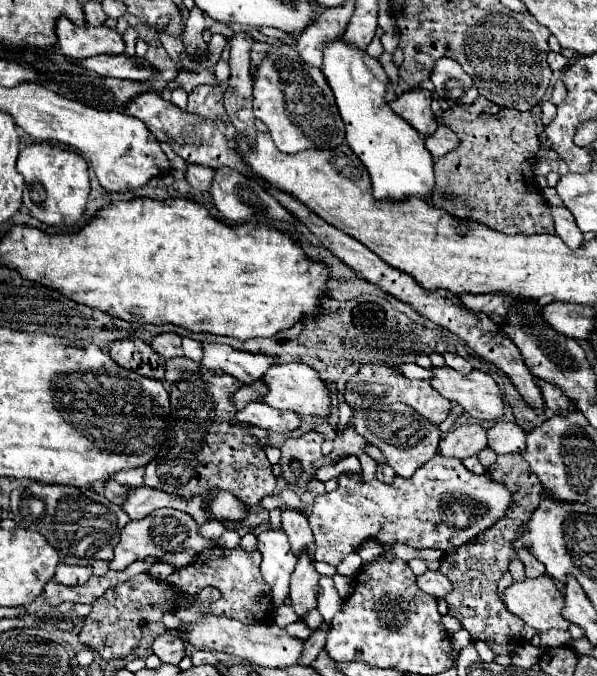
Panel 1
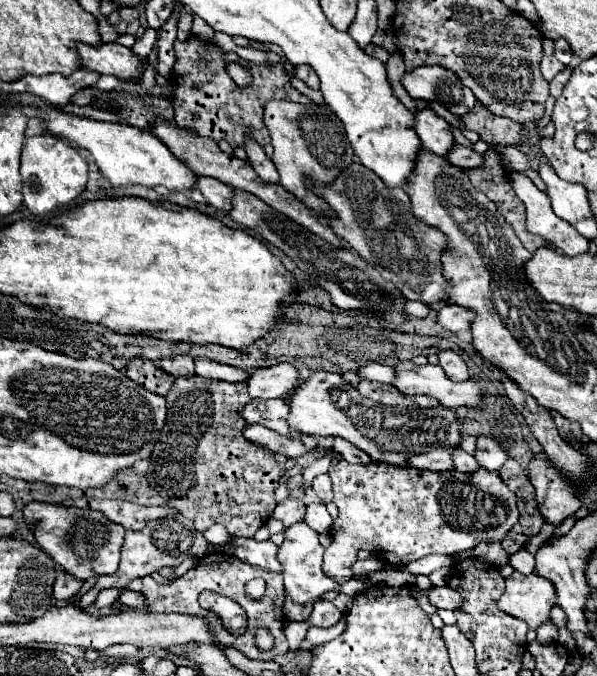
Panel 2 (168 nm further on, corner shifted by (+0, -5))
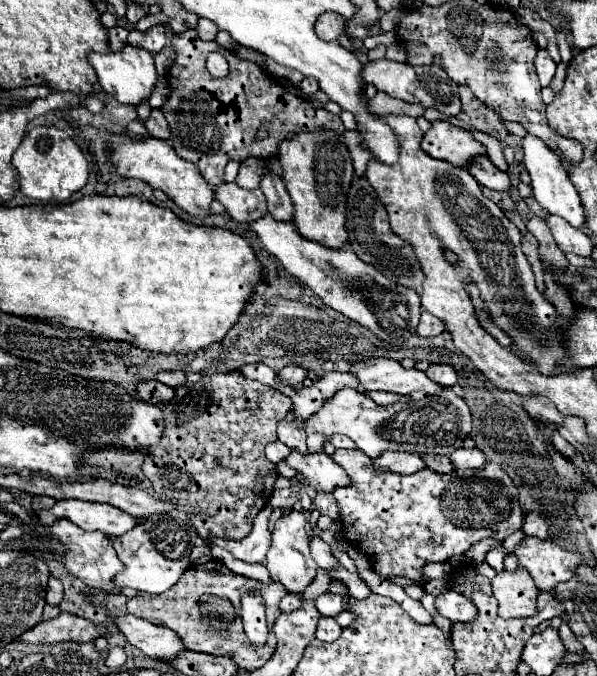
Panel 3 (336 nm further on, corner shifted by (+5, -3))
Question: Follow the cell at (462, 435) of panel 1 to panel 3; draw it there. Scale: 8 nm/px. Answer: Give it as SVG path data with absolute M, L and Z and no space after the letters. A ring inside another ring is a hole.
M383 452L377 460L373 460L375 466L381 472L397 472L397 474L415 474L419 470L425 470L427 464L421 460L421 456L417 454L409 454L409 452Z

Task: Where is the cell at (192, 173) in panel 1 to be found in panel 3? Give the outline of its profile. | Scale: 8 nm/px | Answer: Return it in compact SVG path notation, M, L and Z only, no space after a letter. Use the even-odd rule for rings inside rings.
M225 182L215 188L215 200L225 206L229 216L237 222L253 222L267 212L265 196L257 190L245 190L235 182Z

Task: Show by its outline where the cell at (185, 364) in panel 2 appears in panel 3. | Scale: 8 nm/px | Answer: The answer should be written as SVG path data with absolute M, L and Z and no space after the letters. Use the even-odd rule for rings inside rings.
M163 370L163 372L159 372L159 374L155 376L155 380L163 382L163 384L167 384L167 386L171 386L171 388L181 386L181 384L187 382L185 372L181 372L181 370L175 370L175 372L173 372L173 370Z

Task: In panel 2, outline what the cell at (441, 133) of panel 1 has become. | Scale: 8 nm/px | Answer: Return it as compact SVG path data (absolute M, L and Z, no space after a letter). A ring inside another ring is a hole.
M460 144L454 146L454 150L446 156L454 166L462 168L462 170L470 170L470 168L482 168L484 166L484 158L482 154L474 152L472 148L464 148Z

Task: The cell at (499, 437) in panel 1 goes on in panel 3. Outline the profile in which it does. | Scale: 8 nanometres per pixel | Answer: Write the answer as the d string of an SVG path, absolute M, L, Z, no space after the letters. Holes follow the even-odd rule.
M457 448L451 456L455 468L483 468L485 466L485 452L481 448Z

